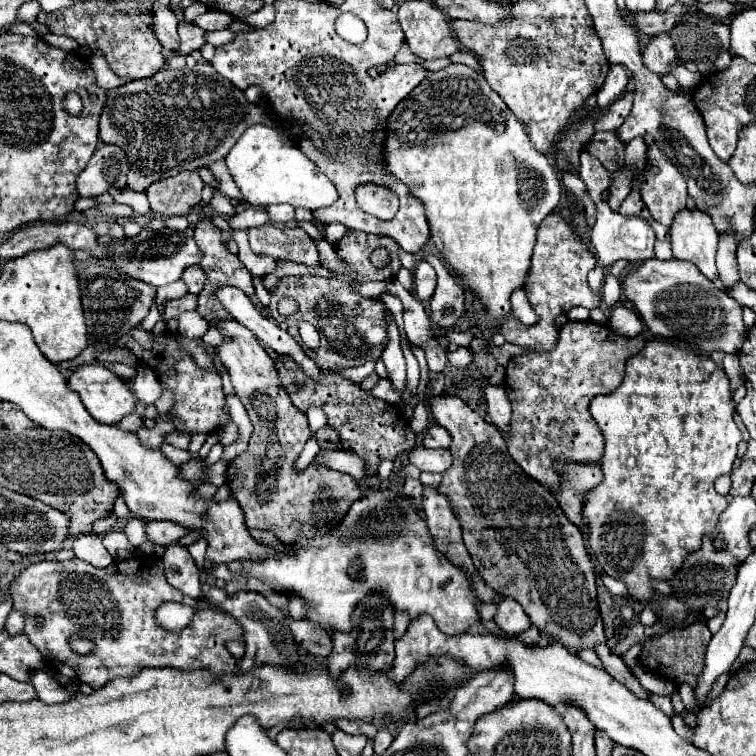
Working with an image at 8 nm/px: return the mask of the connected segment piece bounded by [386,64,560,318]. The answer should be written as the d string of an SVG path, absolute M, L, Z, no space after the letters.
M450 64L440 72L428 72L426 78L396 106L388 120L388 138L386 138L386 168L388 172L396 174L404 184L408 184L410 192L420 198L426 206L426 218L430 224L430 237L434 241L440 255L452 268L456 274L464 278L464 282L474 290L474 294L482 300L482 304L488 308L488 312L494 318L504 318L510 312L510 294L516 288L524 286L524 276L530 268L530 256L532 248L536 242L536 230L540 222L558 206L560 200L560 180L556 176L556 170L548 162L548 158L532 148L528 144L528 136L522 128L522 124L508 112L506 104L500 100L500 96L488 86L486 78L478 74L476 70L464 66L464 64Z

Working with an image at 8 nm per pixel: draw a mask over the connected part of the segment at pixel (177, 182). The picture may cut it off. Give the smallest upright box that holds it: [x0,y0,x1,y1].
[146,172,204,216]

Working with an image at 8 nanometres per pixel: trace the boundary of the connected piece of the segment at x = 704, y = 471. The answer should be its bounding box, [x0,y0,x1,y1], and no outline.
[584,340,742,600]

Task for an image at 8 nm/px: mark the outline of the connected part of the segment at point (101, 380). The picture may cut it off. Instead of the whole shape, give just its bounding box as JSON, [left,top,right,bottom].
[66,362,136,424]

